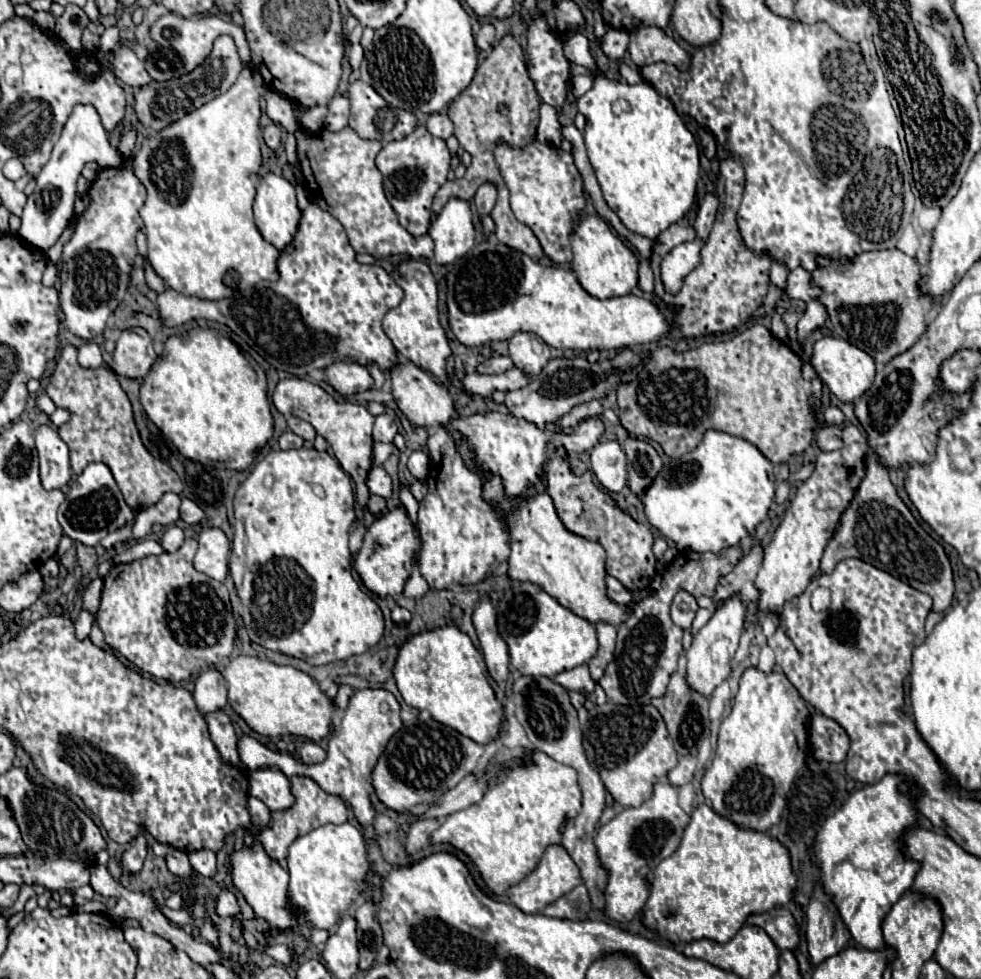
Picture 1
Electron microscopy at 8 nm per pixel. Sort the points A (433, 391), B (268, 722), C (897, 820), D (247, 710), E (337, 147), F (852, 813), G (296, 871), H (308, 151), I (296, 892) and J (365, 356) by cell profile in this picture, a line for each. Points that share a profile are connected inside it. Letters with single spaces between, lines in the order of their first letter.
A
B D
C F
E H
G I
J

